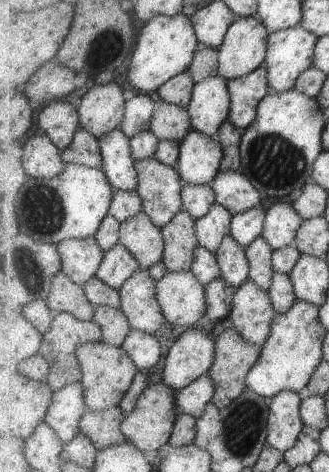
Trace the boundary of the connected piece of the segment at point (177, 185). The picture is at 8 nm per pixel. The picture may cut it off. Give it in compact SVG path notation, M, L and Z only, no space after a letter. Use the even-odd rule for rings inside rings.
M155 158L136 162L138 173L138 188L136 192L140 195L143 202L143 209L152 219L157 227L169 225L173 218L184 209L182 202L182 191L184 190L184 180L178 174L175 167L166 166Z

